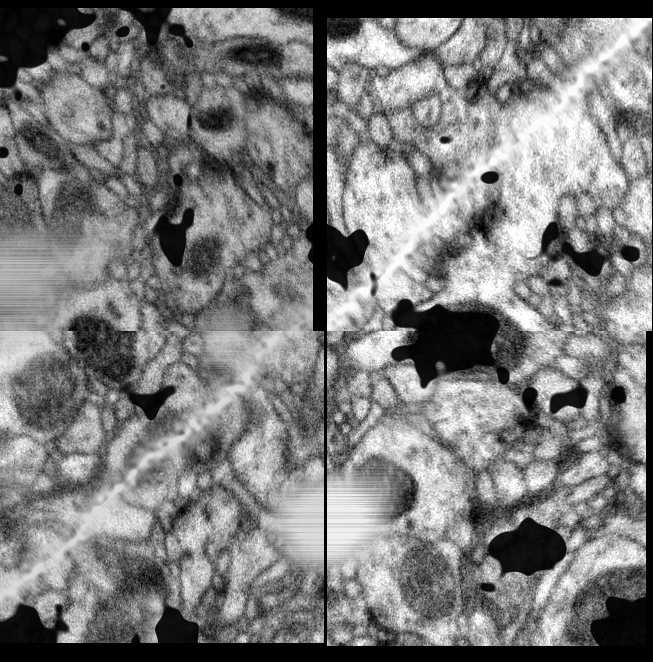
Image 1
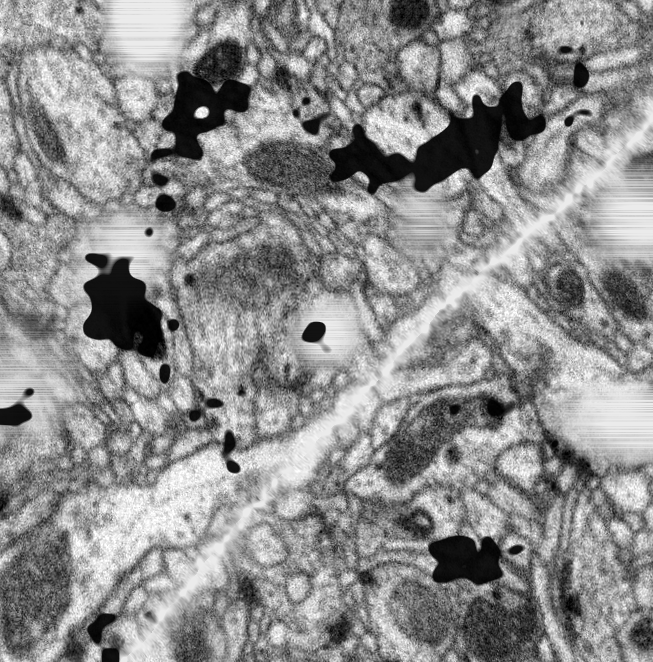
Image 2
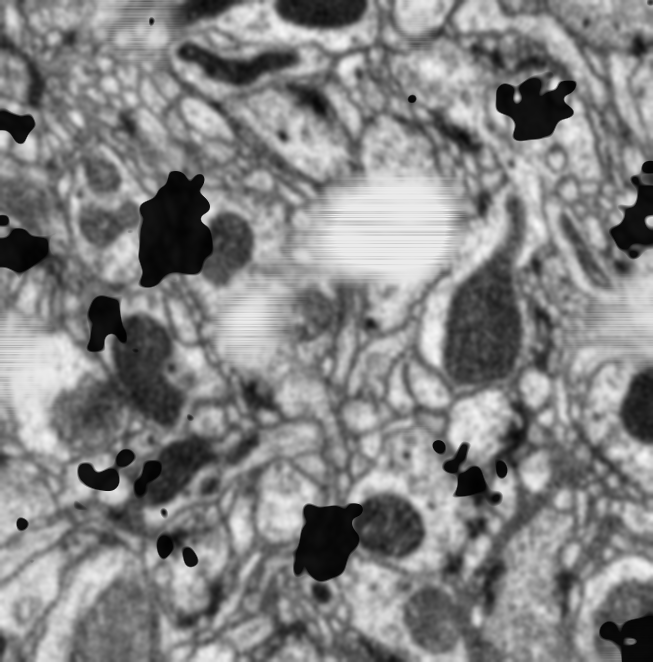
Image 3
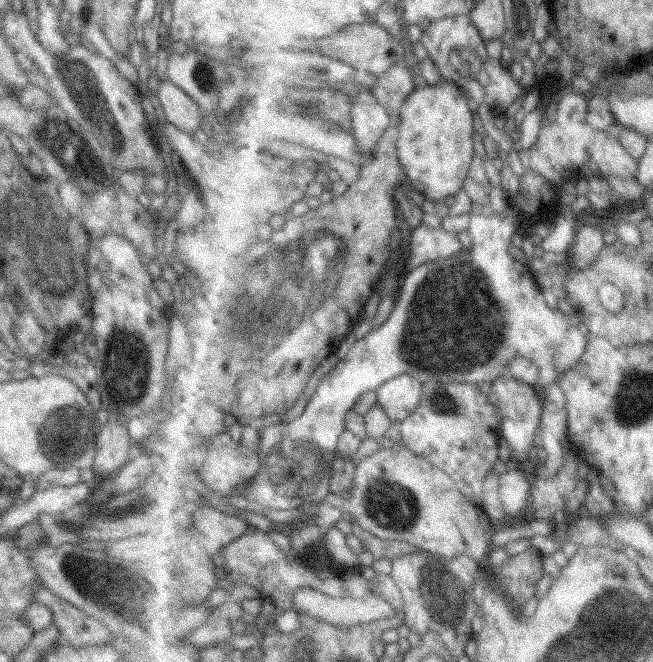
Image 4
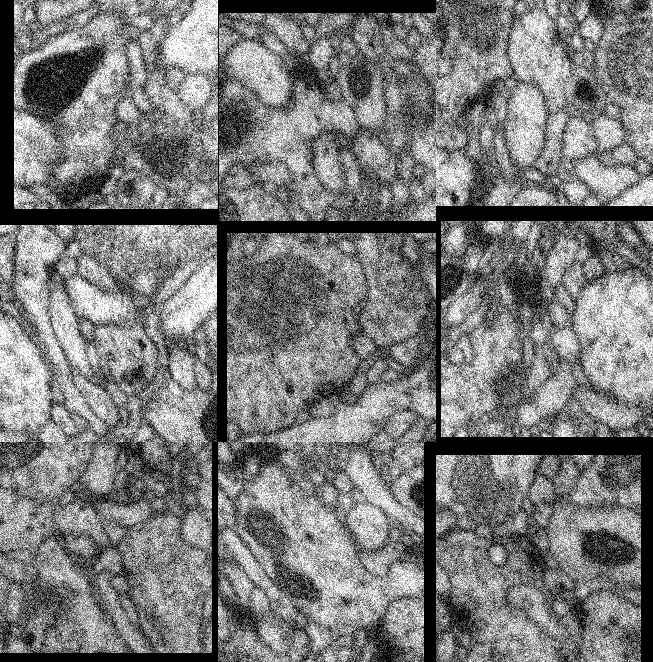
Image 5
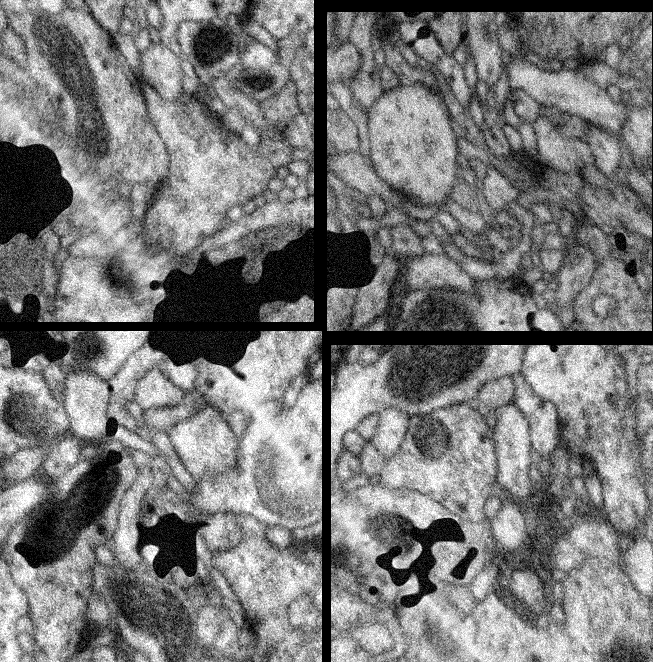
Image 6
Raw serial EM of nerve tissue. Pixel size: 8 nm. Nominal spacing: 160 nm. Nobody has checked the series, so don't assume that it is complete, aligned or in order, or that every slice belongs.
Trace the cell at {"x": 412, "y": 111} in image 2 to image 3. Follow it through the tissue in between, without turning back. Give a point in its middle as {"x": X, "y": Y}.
{"x": 398, "y": 162}

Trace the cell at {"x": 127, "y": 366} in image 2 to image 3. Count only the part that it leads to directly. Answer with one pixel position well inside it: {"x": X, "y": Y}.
{"x": 209, "y": 420}

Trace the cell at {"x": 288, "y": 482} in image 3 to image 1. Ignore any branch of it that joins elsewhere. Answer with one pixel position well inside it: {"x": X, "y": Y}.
{"x": 262, "y": 455}

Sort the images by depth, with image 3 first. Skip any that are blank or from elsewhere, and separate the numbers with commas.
3, 1, 4, 6, 5, 2

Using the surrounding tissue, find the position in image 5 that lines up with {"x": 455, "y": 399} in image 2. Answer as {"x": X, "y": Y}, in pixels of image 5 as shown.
{"x": 231, "y": 200}

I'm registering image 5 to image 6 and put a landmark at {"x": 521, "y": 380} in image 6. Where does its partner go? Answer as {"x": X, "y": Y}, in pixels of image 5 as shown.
{"x": 321, "y": 176}

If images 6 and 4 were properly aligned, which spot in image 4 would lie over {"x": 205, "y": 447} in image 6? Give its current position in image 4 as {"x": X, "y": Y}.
{"x": 206, "y": 452}

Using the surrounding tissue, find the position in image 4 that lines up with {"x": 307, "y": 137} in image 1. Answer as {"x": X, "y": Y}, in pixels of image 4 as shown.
{"x": 365, "y": 107}

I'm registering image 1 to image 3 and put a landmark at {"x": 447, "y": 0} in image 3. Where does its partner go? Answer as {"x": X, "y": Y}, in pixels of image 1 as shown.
{"x": 450, "y": 26}

